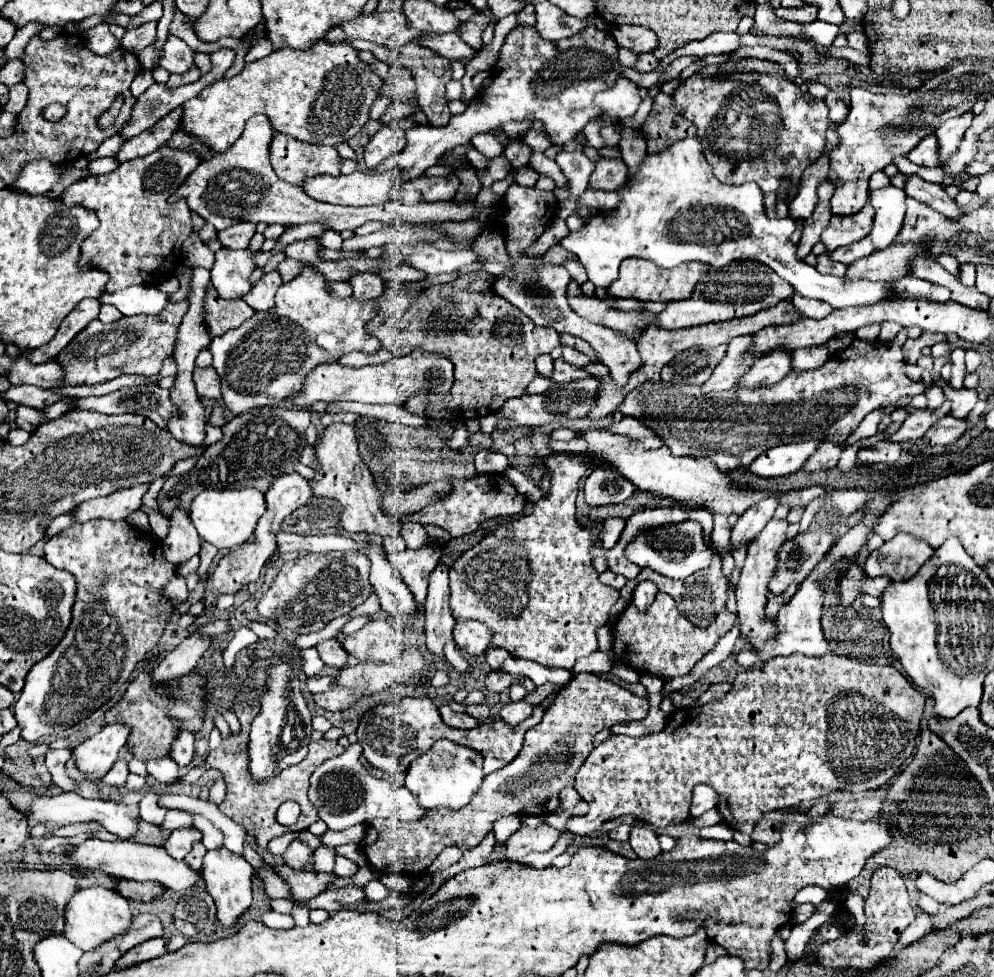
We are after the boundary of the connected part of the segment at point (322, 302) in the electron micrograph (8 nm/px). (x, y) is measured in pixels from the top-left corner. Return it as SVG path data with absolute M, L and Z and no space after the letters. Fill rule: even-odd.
M305 267L299 277L279 287L279 291L275 293L273 309L261 311L261 313L257 311L241 327L227 331L225 335L221 335L221 339L213 339L213 343L209 345L209 351L213 353L213 369L221 377L221 391L223 391L225 407L233 415L241 415L255 407L275 407L287 401L289 397L293 397L295 393L299 393L305 383L305 377L319 363L339 361L341 355L351 353L351 351L365 351L365 353L375 355L381 343L379 339L371 337L365 331L365 325L371 317L373 317L373 307L369 307L369 301L359 303L353 297L335 299L327 289L325 277L311 267Z

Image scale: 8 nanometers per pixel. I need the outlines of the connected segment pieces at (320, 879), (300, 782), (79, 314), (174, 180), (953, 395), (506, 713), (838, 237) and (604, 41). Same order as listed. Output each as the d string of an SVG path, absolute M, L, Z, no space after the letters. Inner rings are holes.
M277 865L275 867L277 875L283 877L289 885L291 885L291 897L293 901L305 901L305 899L313 899L319 893L327 891L327 885L331 885L335 881L333 873L317 873L317 871L301 871L301 875L293 875L293 879L289 879L289 875L285 875L285 867Z
M321 739L321 741L311 741L309 745L309 753L307 757L299 763L299 765L293 765L289 769L285 769L281 775L277 775L277 779L269 779L269 783L253 783L253 779L247 777L247 751L241 751L237 755L233 753L225 753L223 749L217 749L217 751L211 751L209 757L203 761L203 763L213 763L213 767L217 767L223 777L225 777L225 783L227 783L227 795L225 795L225 801L219 805L221 813L231 817L235 823L239 823L241 827L247 829L247 833L255 839L255 843L265 849L267 843L277 837L277 835L283 835L283 833L289 833L289 831L305 831L311 823L319 821L319 815L317 815L317 809L313 807L313 803L307 799L307 789L309 789L309 777L313 775L313 771L327 759L331 757L337 757L341 755L345 749L337 743L337 741L327 741L327 739ZM285 801L295 801L301 805L301 815L299 819L289 825L289 827L283 827L277 823L275 819L275 813L277 813L277 807Z
M83 299L83 301L71 311L71 315L65 317L65 321L61 323L61 327L57 329L55 337L53 337L49 343L41 345L39 349L25 351L27 359L29 359L31 363L45 363L45 361L55 359L55 357L71 343L71 339L73 339L79 331L83 331L93 319L97 319L97 315L99 315L99 301L97 301L97 299Z
M159 147L157 151L137 157L131 161L121 163L113 173L99 175L99 177L85 177L71 187L67 187L57 199L63 201L67 207L81 205L89 211L93 211L99 219L99 229L95 229L83 243L81 243L81 257L77 267L81 271L89 267L97 267L109 275L107 291L125 289L131 285L157 285L161 277L167 277L175 271L181 259L181 245L193 231L191 223L191 211L187 205L169 205L169 195L177 191L177 187L187 179L187 175L199 165L199 159L195 155L189 155L185 151Z
M931 371L932 380L939 385L944 393L945 399L951 401L951 413L955 419L965 419L969 411L977 403L977 391L975 389L953 389L950 383L945 381L940 373Z
M521 699L521 701L511 701L511 703L507 703L507 705L501 709L501 719L503 719L505 723L509 723L509 725L517 725L517 723L525 721L525 717L531 715L533 707L535 707L535 705L527 703L525 699Z
M867 203L855 215L845 215L845 217L833 215L831 225L821 233L821 243L827 247L827 251L835 251L843 245L867 237L871 227L873 227L873 207L869 207Z
M515 27L507 35L505 45L501 47L501 57L493 69L493 81L487 89L483 89L485 93L479 93L475 97L475 101L467 107L465 113L453 115L447 127L429 127L429 125L413 127L411 137L407 141L407 147L403 151L399 151L397 155L387 157L383 163L379 163L375 167L375 171L383 173L383 171L395 171L397 169L399 179L403 179L403 181L417 179L423 175L425 169L433 167L443 153L447 153L449 149L455 149L459 145L469 143L477 133L503 131L511 139L523 139L535 121L543 123L543 131L553 145L567 145L569 141L573 141L579 135L579 131L593 117L601 115L601 109L593 103L595 93L613 87L617 83L617 79L621 79L623 67L617 61L617 51L619 51L619 45L613 39L613 35L599 31L599 29L593 29L593 35L577 33L577 35L567 37L567 39L545 41L537 35L535 27Z

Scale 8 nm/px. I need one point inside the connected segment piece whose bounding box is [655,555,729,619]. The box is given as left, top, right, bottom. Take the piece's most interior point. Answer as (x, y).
(704, 600)

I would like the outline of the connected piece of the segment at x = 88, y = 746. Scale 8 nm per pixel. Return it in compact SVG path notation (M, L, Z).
M115 723L103 727L97 735L93 735L91 739L87 739L85 743L73 749L75 767L89 779L103 777L117 761L119 751L125 747L127 735L129 735L129 727L125 725Z

